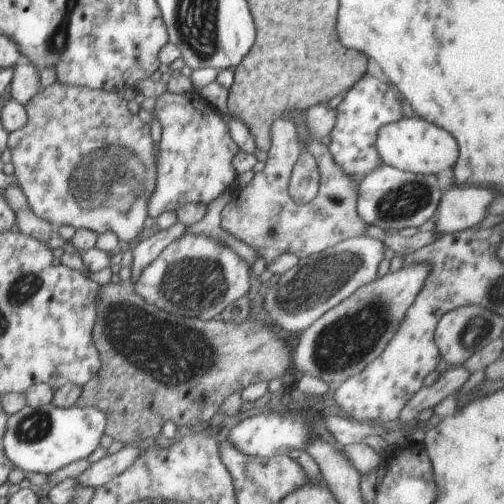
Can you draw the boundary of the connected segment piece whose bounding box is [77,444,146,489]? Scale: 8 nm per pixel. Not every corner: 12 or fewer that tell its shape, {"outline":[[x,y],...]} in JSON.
{"outline":[[126,444],[82,472],[80,486],[118,478],[146,448]]}

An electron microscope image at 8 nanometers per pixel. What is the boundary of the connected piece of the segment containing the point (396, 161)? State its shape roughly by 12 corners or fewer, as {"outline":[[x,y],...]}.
{"outline":[[418,114],[380,128],[384,164],[454,170],[456,140]]}

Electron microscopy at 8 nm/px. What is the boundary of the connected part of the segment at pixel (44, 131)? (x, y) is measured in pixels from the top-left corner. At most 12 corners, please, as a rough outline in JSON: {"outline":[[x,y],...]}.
{"outline":[[58,80],[10,133],[16,184],[53,224],[126,246],[157,146],[121,93]]}

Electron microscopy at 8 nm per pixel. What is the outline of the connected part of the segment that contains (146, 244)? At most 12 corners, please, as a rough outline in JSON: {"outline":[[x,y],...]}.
{"outline":[[180,222],[157,230],[133,250],[130,282],[172,241],[186,232]]}

